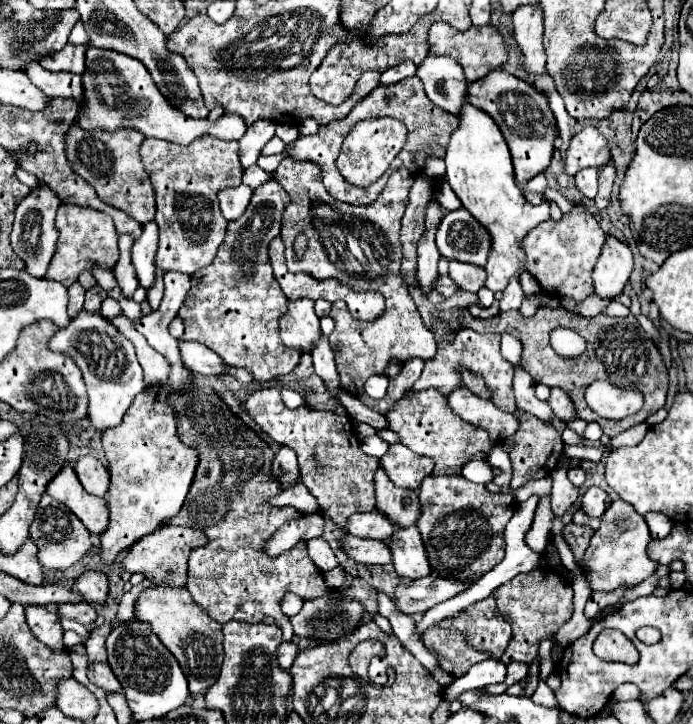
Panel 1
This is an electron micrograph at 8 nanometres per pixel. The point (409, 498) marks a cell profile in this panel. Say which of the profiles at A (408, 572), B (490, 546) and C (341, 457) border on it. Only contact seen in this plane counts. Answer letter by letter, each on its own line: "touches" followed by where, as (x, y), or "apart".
A: touches (405, 525)
B: touches (418, 507)
C: touches (374, 487)

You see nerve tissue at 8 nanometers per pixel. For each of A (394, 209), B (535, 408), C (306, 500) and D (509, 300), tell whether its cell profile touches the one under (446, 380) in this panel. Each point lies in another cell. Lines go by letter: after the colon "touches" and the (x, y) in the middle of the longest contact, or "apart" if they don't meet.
A: touches (436, 345)
B: touches (513, 391)
C: apart
D: apart

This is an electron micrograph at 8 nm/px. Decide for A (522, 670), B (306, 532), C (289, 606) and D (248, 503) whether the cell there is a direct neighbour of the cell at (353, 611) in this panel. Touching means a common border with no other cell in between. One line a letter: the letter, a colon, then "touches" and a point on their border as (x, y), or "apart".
A: apart
B: apart
C: touches (299, 611)
D: touches (317, 596)

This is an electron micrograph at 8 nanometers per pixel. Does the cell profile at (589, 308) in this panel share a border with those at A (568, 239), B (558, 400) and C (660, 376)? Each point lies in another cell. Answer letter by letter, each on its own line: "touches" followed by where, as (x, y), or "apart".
A: touches (574, 298)
B: apart
C: touches (579, 315)

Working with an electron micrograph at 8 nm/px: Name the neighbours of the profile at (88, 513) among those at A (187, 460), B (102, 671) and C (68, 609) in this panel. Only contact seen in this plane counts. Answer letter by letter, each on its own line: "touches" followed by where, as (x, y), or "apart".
A: touches (109, 517)
B: apart
C: apart

